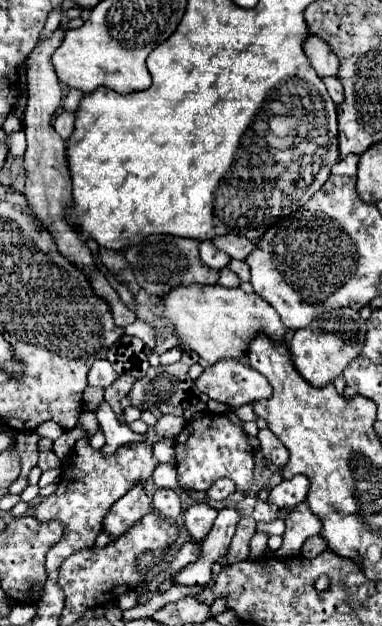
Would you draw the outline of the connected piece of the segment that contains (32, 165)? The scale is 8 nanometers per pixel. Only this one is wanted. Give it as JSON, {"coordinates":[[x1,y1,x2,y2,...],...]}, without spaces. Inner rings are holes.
{"coordinates":[[57,28,49,38,41,40,25,60,27,92,29,92,27,110,25,110,25,134,27,134,27,152,25,152,25,164,23,164,27,174,25,196,29,200,33,214,49,230,61,254,71,262,75,262,89,276,91,268,95,268,91,252,87,244,79,238,77,228,73,228,65,220,65,210,71,208,71,178,69,178,69,168,65,160,65,140,53,130,53,124,51,124,53,116,61,110,61,100,63,100,63,88,55,76,51,56,53,56,53,50,57,50,57,46,61,44,63,34,65,30]]}

